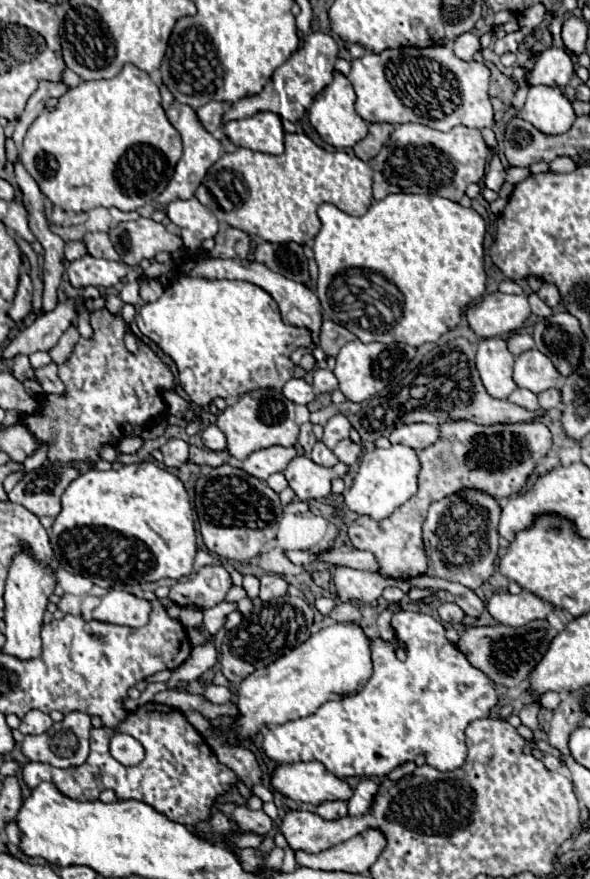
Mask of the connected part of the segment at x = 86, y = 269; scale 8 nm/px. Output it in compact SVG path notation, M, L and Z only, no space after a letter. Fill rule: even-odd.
M84 255L78 261L68 265L68 279L74 287L120 287L126 277L128 267L122 261L96 259L92 255Z

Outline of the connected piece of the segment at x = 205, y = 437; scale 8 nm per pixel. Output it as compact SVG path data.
M208 425L202 429L202 441L204 441L204 447L208 447L210 451L226 449L226 435L216 425Z

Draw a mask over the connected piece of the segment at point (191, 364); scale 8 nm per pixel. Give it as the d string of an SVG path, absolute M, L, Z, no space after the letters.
M190 259L184 261L178 271L178 281L170 285L164 295L148 305L142 305L136 315L136 325L150 341L154 341L178 369L178 383L188 393L196 407L210 405L212 399L222 397L226 403L242 397L256 389L282 389L288 379L294 377L294 363L290 355L298 347L310 347L310 331L298 329L294 325L282 323L280 309L276 301L260 287L246 281L204 281L186 277L184 271L190 269Z

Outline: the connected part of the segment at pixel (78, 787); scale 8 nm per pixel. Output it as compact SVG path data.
M146 703L128 715L124 723L116 729L128 733L142 743L146 757L136 767L120 765L108 751L112 729L100 727L90 733L90 755L82 767L76 769L54 769L48 763L26 763L24 783L36 787L42 781L52 781L66 797L78 801L96 801L100 791L112 789L118 799L136 799L154 807L158 813L182 825L198 825L208 819L210 805L222 793L226 793L234 783L236 775L228 767L222 767L202 735L184 719L184 715L168 705Z

